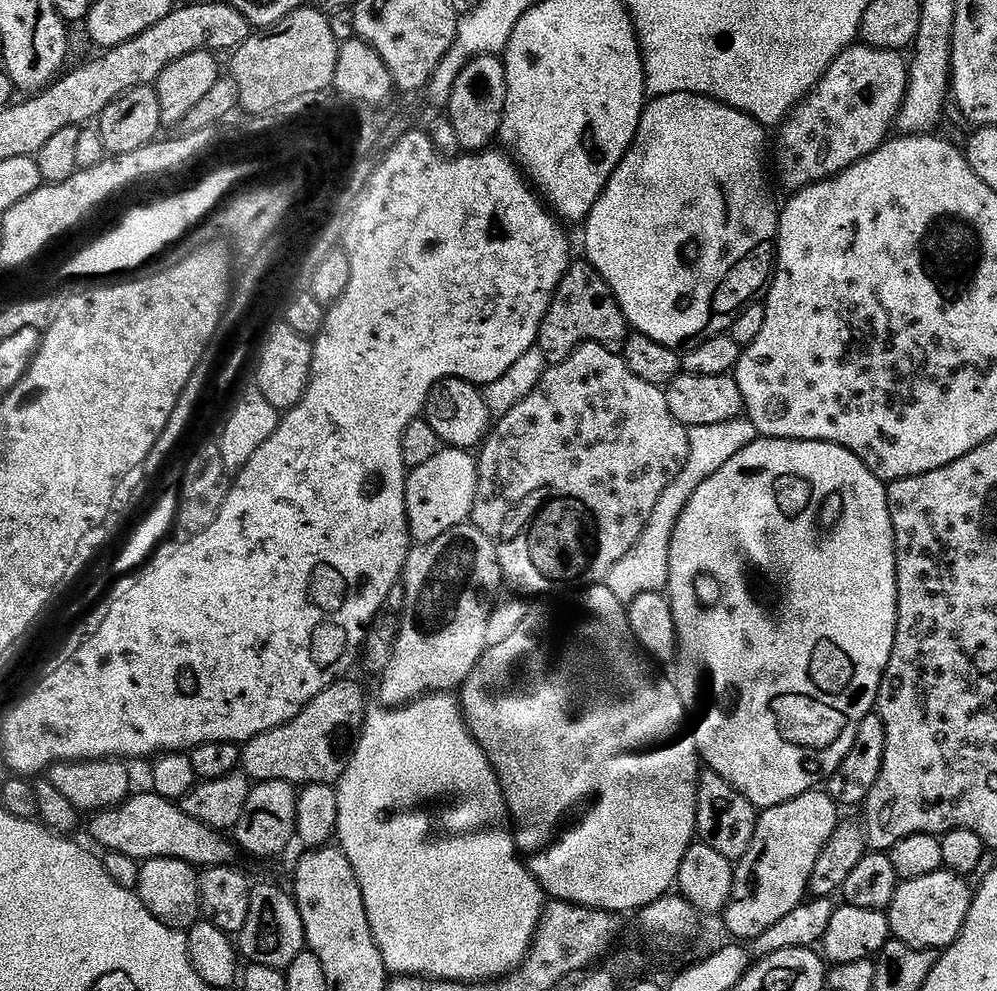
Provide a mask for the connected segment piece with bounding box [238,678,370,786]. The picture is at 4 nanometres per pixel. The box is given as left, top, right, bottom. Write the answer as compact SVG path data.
M341 678L318 694L289 724L255 736L243 745L238 760L242 770L253 782L284 780L293 786L305 784L335 785L344 777L348 758L364 726L364 717L370 701L364 697L364 688L352 678Z

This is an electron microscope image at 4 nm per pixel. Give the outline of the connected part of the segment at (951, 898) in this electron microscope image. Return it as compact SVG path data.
M947 870L926 874L926 878L903 881L896 889L892 905L886 909L888 921L892 927L892 936L897 940L906 942L906 946L911 948L935 948L937 950L949 948L960 937L962 926L970 914L974 888L973 885L970 886L968 883L969 881L957 872Z

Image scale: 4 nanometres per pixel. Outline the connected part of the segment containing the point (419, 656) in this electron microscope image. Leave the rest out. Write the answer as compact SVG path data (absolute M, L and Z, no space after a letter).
M469 522L442 534L442 538L416 544L404 563L402 583L406 598L402 613L404 621L400 624L392 657L384 668L384 677L380 680L379 703L393 709L405 707L421 696L455 693L468 681L477 662L489 649L486 630L490 626L492 609L502 592L500 584L505 583L505 578L500 569L495 542L482 534L475 523Z

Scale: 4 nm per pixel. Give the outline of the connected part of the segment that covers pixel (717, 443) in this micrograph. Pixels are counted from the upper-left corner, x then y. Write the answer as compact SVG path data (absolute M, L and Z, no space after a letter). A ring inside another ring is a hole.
M737 418L718 422L714 426L698 426L688 429L690 450L686 466L678 474L678 478L674 478L674 482L666 486L664 496L658 498L658 506L650 522L642 530L638 542L630 550L630 554L626 554L626 558L622 558L622 562L618 562L618 566L614 566L614 570L610 570L608 575L606 586L610 594L614 594L614 598L618 598L621 604L625 606L632 604L634 598L638 598L638 594L664 592L667 589L670 578L668 547L672 541L680 512L688 505L688 497L694 494L694 490L698 490L698 486L702 486L702 482L706 482L706 478L722 470L722 466L726 466L726 462L730 462L734 454L738 454L746 446L753 444L757 438L757 430L752 425L752 421L747 418Z

